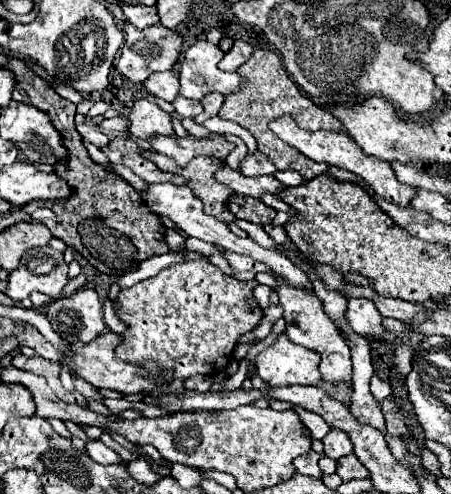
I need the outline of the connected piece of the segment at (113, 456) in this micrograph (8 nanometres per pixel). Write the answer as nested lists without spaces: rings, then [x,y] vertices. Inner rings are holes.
[[[86,441],[86,449],[88,449],[88,455],[96,461],[96,463],[102,463],[102,465],[110,465],[110,463],[124,463],[120,459],[120,455],[112,449],[108,449],[102,441]]]

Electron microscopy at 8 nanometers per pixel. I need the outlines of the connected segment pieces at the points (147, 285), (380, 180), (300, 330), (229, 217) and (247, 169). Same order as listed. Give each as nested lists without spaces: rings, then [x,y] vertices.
[[[196,257],[190,261],[174,263],[162,269],[158,275],[144,279],[128,289],[122,289],[116,301],[118,315],[128,323],[128,331],[122,333],[124,341],[116,347],[116,355],[122,361],[140,363],[146,371],[142,375],[158,373],[162,369],[172,369],[174,379],[186,379],[190,375],[216,375],[232,361],[232,351],[238,345],[238,339],[252,331],[264,317],[262,309],[258,307],[252,291],[256,289],[258,281],[236,281],[230,275],[224,275],[216,265],[210,263],[208,257]]]
[[[282,115],[282,119],[274,119],[272,123],[268,123],[268,127],[274,131],[274,135],[278,135],[284,143],[288,143],[290,147],[298,149],[302,155],[310,157],[312,161],[318,163],[326,163],[326,165],[336,165],[342,169],[348,169],[352,173],[356,173],[358,177],[362,177],[364,181],[368,181],[368,185],[372,187],[372,191],[376,191],[378,195],[382,195],[384,199],[390,199],[398,205],[408,205],[410,199],[414,197],[416,189],[412,189],[410,185],[404,185],[396,179],[396,173],[392,169],[392,165],[388,161],[376,159],[372,155],[366,155],[358,143],[346,135],[346,133],[332,133],[332,131],[304,131],[302,127],[296,127],[296,121],[290,119],[290,115]]]
[[[274,275],[278,281],[278,295],[280,303],[284,307],[284,319],[286,319],[286,335],[298,345],[304,345],[308,349],[320,351],[320,373],[324,383],[352,383],[352,359],[350,359],[350,347],[346,347],[344,339],[340,337],[338,329],[330,321],[330,317],[322,309],[322,301],[314,295],[314,291],[296,289],[284,283],[278,275]]]
[[[146,151],[146,157],[152,159],[162,171],[178,173],[188,179],[188,187],[202,199],[204,211],[224,223],[236,221],[232,211],[228,211],[228,199],[234,195],[230,187],[224,187],[224,183],[216,183],[212,179],[212,171],[220,171],[220,167],[226,167],[220,159],[208,159],[208,157],[196,157],[186,167],[176,167],[176,163],[156,151]]]
[[[256,151],[254,155],[246,155],[242,161],[242,173],[246,177],[260,177],[260,175],[274,175],[278,169],[260,153]]]

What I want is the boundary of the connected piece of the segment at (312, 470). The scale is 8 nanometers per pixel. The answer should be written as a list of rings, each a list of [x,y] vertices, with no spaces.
[[[308,451],[306,455],[300,455],[294,459],[294,467],[298,473],[302,475],[308,475],[308,477],[322,477],[322,471],[318,467],[318,459],[320,459],[320,453],[316,451]]]

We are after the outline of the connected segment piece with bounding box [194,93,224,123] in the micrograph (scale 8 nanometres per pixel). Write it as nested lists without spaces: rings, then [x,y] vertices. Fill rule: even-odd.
[[[208,93],[208,95],[202,99],[204,111],[202,111],[198,117],[194,117],[194,121],[196,121],[196,123],[204,123],[206,119],[218,115],[222,103],[224,103],[224,95],[220,95],[220,93]]]

